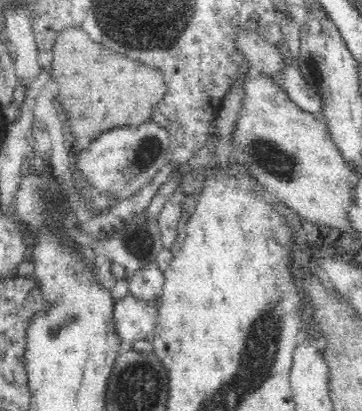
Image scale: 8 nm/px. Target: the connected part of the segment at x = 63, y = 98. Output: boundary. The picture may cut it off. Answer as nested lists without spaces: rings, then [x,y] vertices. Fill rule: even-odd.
[[[63,29],[51,51],[52,75],[59,86],[56,104],[65,111],[73,133],[79,137],[85,135],[95,139],[107,129],[137,127],[149,121],[151,113],[167,93],[162,71],[101,47],[83,29]]]

